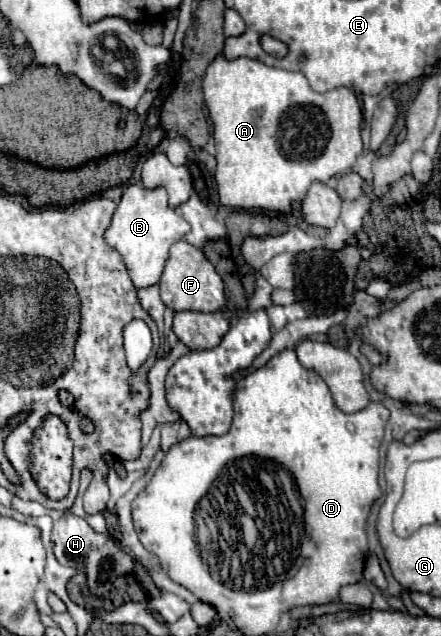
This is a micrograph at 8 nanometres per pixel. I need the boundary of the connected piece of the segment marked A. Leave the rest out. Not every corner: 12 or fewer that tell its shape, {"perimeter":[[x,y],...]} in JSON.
{"perimeter":[[299,71],[205,73],[227,207],[291,213],[361,155],[361,105]]}

